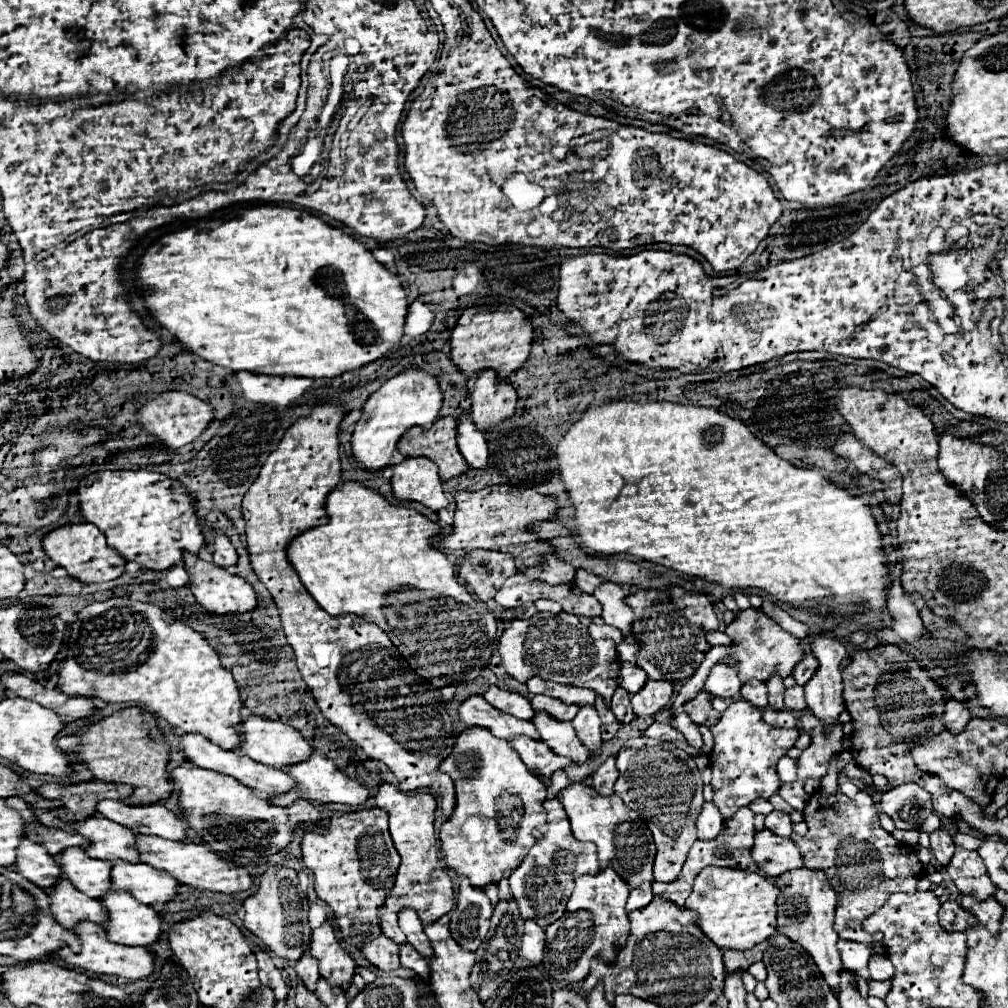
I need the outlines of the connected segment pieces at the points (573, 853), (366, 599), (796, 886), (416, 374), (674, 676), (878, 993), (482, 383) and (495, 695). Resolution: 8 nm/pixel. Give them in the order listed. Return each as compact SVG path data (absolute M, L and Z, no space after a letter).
M560 820L548 826L544 834L534 834L536 844L530 848L522 866L510 876L510 890L518 902L522 920L534 920L546 928L566 912L566 900L574 890L574 880L580 874L598 874L596 846L592 842L580 842L572 836L570 822Z
M346 482L342 488L332 490L328 496L326 512L328 524L312 528L292 540L288 546L288 560L298 572L306 590L330 616L356 614L366 622L380 624L384 618L382 608L386 606L384 596L406 588L440 590L458 602L466 602L466 592L454 574L454 562L436 546L432 546L432 538L442 534L442 528L436 522L430 522L412 508L388 504L378 492L362 486L360 482Z
M792 870L778 876L776 886L780 888L780 902L778 906L778 932L786 934L790 940L798 942L816 962L818 970L822 972L824 980L832 988L832 992L838 992L840 984L840 972L842 972L842 960L840 952L836 948L838 934L834 932L834 910L836 910L836 892L826 880L826 874L818 870Z
M410 368L390 380L386 380L380 390L376 390L364 404L362 416L352 432L352 454L354 458L372 474L394 464L394 452L400 436L412 426L430 428L438 418L442 406L442 390L438 380L420 368Z
M686 594L668 604L650 606L648 618L634 622L634 636L640 644L638 666L648 674L650 680L686 680L698 670L704 654L710 650L706 632L718 628L720 622L716 618L714 606L704 594Z
M870 980L870 990L868 994L870 996L876 996L876 998L886 998L886 992L890 992L890 982L876 982L876 980Z
M482 370L472 394L472 422L480 432L516 414L518 394L508 382L500 382L494 370Z
M492 686L486 694L484 694L486 702L490 702L494 708L516 716L520 720L530 720L530 716L534 716L534 710L530 706L530 702L520 696L518 692L510 692L510 690L500 690L496 686Z

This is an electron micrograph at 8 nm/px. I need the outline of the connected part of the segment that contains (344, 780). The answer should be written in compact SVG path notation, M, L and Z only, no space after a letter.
M314 754L314 756L310 756L310 760L294 764L294 766L284 768L284 770L296 780L296 788L288 794L270 798L270 802L278 804L278 806L290 806L296 800L310 800L310 802L320 802L320 804L338 802L338 804L348 804L348 806L360 806L370 796L370 790L362 782L348 778L330 758L326 758L322 754Z

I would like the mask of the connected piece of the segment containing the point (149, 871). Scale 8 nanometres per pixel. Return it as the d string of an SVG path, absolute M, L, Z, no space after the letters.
M116 860L112 868L112 888L130 892L142 904L166 904L180 894L180 882L168 872L122 860Z

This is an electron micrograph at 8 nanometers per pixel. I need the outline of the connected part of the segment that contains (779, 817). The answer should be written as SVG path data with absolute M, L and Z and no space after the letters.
M770 812L764 820L764 826L774 832L776 836L792 836L792 822L790 816L784 812Z

